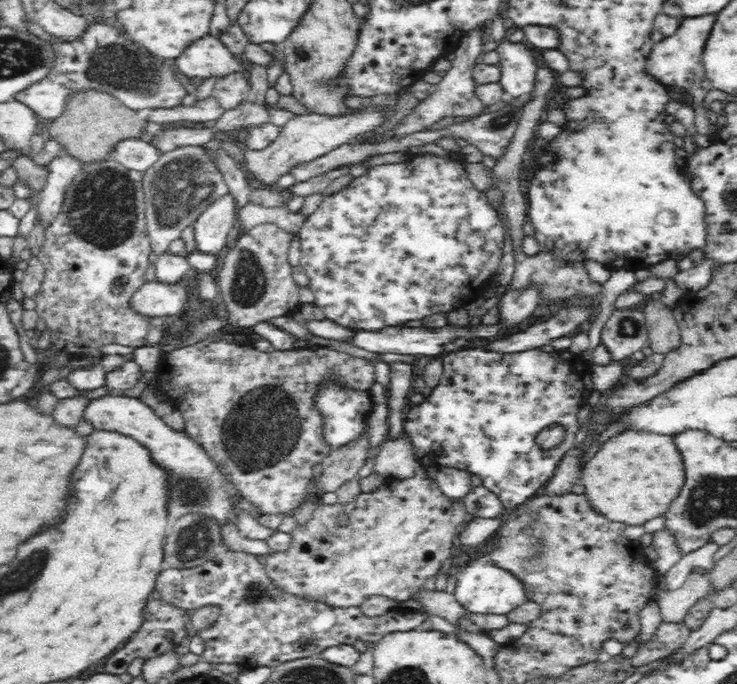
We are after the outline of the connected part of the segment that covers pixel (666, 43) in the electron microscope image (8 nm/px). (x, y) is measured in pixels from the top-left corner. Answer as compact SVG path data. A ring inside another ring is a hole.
M700 16L697 19L683 19L676 32L676 36L665 37L664 40L652 44L642 70L662 86L679 86L686 88L690 86L690 78L686 76L702 76L702 54L708 34L711 32L715 16Z

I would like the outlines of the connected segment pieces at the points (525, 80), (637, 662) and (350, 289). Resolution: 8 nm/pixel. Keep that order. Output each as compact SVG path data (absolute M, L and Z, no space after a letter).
M503 41L497 47L499 63L502 67L502 78L499 83L503 91L512 98L525 99L536 92L536 74L538 64L529 48L522 43Z
M682 622L680 624L660 624L658 642L636 651L631 658L632 664L639 667L658 659L664 660L682 647L682 644L688 640L691 631Z
M433 154L412 155L404 162L374 166L340 191L324 196L318 208L307 216L304 226L297 232L302 249L300 266L306 270L306 275L311 279L310 290L314 292L316 306L324 312L324 318L356 332L380 332L386 328L406 326L410 320L422 320L436 312L458 308L464 292L468 292L472 286L480 286L488 276L498 274L504 256L504 230L501 219L498 218L499 213L496 214L484 191L476 188L464 174L461 162L446 162Z

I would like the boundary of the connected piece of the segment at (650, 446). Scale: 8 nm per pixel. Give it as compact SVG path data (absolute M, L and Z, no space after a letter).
M626 434L612 440L590 460L582 485L594 506L610 520L628 526L643 525L670 512L670 504L686 486L686 464L674 438Z

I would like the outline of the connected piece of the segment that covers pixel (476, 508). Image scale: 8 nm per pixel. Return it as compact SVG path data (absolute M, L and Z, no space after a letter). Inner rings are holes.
M483 486L472 488L463 504L467 514L484 519L503 519L507 511L502 501Z

